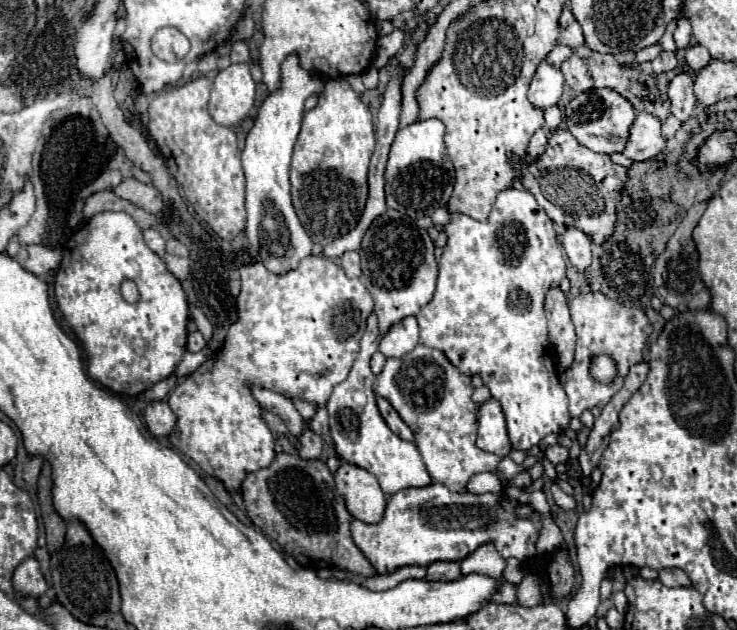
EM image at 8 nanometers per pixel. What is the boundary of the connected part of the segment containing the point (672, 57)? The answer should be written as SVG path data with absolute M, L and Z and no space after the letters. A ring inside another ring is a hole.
M660 52L650 64L652 64L654 74L662 74L662 72L674 70L678 66L678 60L676 60L676 54L674 52Z

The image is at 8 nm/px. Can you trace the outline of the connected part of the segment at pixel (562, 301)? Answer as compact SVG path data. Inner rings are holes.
M552 288L546 294L544 310L548 318L548 338L556 350L556 364L558 370L564 372L574 362L574 344L576 344L574 324L570 320L566 304L566 294L560 288Z

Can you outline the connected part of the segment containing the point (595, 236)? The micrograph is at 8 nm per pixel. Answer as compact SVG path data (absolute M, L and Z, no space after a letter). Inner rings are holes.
M558 128L548 138L548 148L536 162L516 160L516 166L522 172L520 182L524 184L526 190L530 190L534 194L534 198L538 200L538 204L544 208L544 212L548 214L548 218L552 222L566 226L566 228L574 226L576 230L582 230L586 236L590 236L590 240L594 244L604 244L606 238L612 236L614 222L616 222L616 204L618 204L618 198L622 196L622 186L626 184L626 168L624 166L614 164L610 160L610 156L606 156L606 154L596 154L596 152L588 150L568 130L562 130L562 128Z

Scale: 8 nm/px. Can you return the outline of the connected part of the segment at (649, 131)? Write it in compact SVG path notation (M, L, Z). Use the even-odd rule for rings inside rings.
M640 112L630 128L630 138L624 148L624 156L642 162L660 154L666 146L666 138L662 136L662 120L652 114Z

